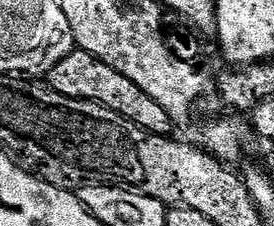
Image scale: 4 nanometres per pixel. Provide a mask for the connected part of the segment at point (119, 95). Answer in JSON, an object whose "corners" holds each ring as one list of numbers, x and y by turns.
{"corners":[[75,49,54,65,47,72,46,85,54,93,68,97,69,100,84,100,110,109,113,113,124,116,126,120,154,136,167,136,173,133,174,125,171,118,156,100,146,96,132,80,128,80,112,67,108,67,100,59,82,49]]}

